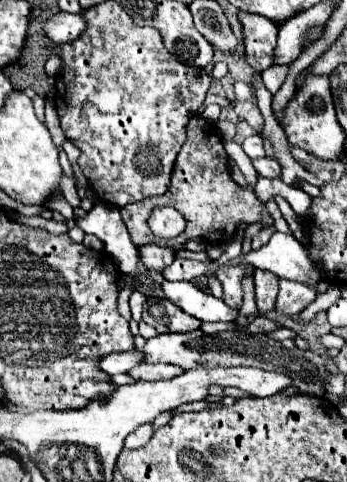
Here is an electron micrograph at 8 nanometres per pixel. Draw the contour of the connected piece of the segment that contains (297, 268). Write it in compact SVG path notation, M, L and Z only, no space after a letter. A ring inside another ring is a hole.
M276 231L270 241L264 245L264 249L256 249L256 251L250 251L246 255L240 255L230 260L233 266L239 263L246 263L246 265L252 265L254 269L262 269L262 271L270 271L274 273L278 279L288 279L288 281L296 281L296 283L306 283L310 287L314 287L316 293L326 293L328 289L328 283L326 283L326 277L322 273L322 269L308 257L308 251L304 245L300 245L300 241L292 235L284 235L280 231Z

